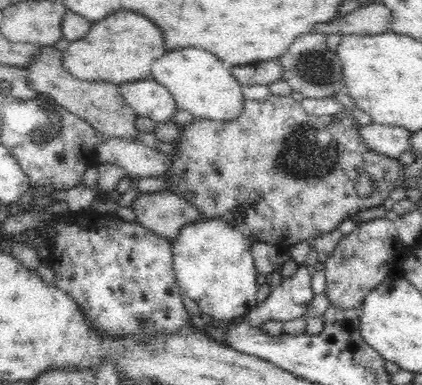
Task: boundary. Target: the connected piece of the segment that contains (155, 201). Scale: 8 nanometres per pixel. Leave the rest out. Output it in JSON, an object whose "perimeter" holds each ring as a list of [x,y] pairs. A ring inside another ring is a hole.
{"perimeter":[[[172,191],[139,194],[130,205],[135,222],[163,238],[176,238],[181,227],[201,221],[196,205]]]}

